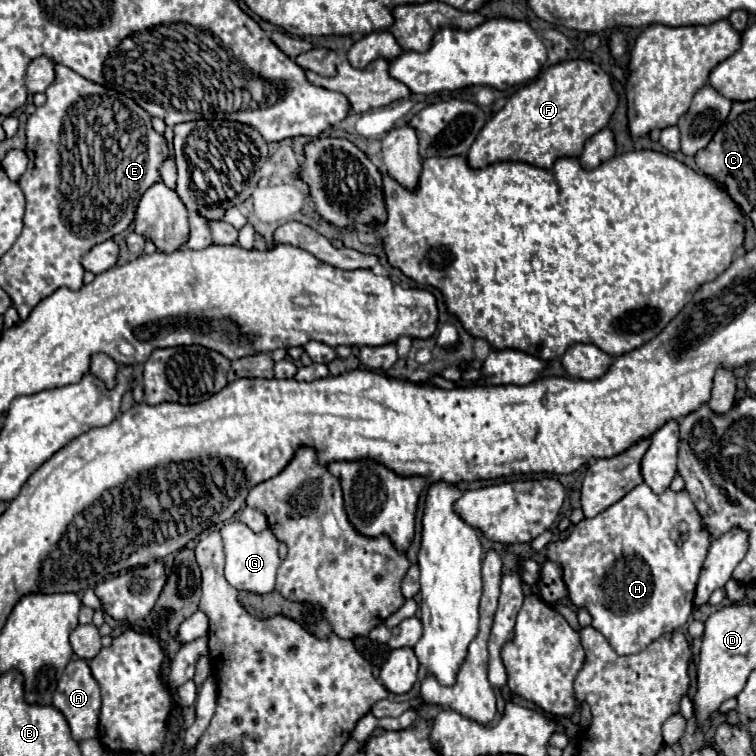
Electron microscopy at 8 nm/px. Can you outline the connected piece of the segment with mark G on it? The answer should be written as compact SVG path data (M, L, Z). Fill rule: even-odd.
M238 520L226 522L220 534L224 540L224 552L226 552L226 580L238 590L248 590L254 594L272 592L276 582L276 570L280 566L276 536L270 530L256 534Z

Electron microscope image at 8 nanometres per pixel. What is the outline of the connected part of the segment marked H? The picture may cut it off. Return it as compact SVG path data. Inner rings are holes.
M646 484L636 486L628 496L594 518L578 522L566 540L550 542L546 558L560 564L568 600L592 616L592 626L606 636L618 654L642 652L652 640L674 632L692 616L694 588L710 546L710 536L686 490L654 494Z

